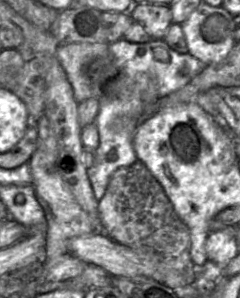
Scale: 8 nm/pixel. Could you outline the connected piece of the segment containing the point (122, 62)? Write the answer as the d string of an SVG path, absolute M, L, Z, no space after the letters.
M120 38L109 44L109 50L120 71L139 71L155 75L161 97L187 86L207 66L190 53L180 54L174 51L164 39L152 39L146 43L132 43Z

